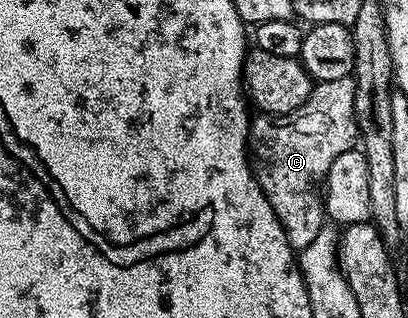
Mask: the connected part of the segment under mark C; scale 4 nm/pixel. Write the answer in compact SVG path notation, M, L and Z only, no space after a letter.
M352 76L316 82L307 103L303 103L303 107L295 111L276 115L257 115L252 118L249 126L248 152L251 154L253 175L257 178L261 190L265 192L267 203L271 203L271 211L275 211L279 219L287 243L295 251L308 247L315 239L315 235L319 235L319 231L327 225L322 194L305 192L316 181L318 184L329 172L331 163L335 163L335 159L339 159L343 151L354 148L358 141L355 119L355 81Z

